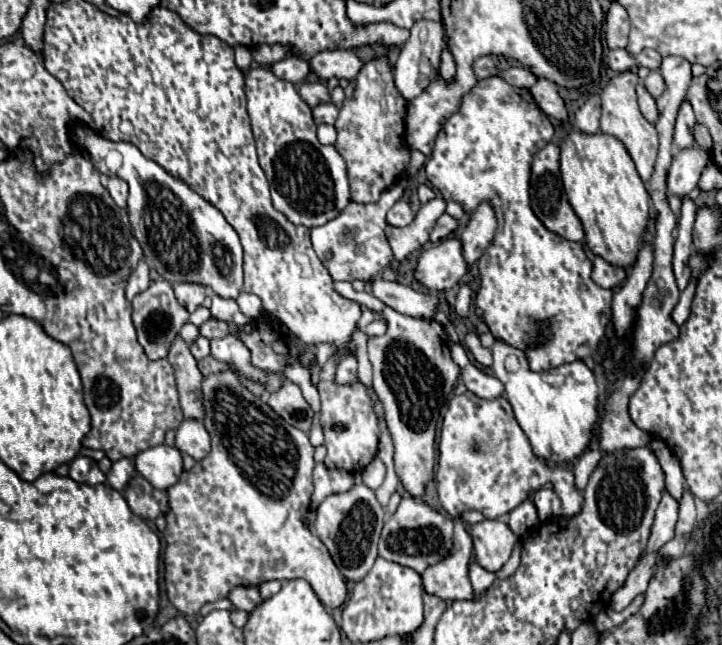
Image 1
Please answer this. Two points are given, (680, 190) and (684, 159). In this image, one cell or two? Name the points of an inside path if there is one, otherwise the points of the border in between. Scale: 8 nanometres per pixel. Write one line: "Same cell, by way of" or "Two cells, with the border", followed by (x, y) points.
Same cell, by way of (681, 186)

